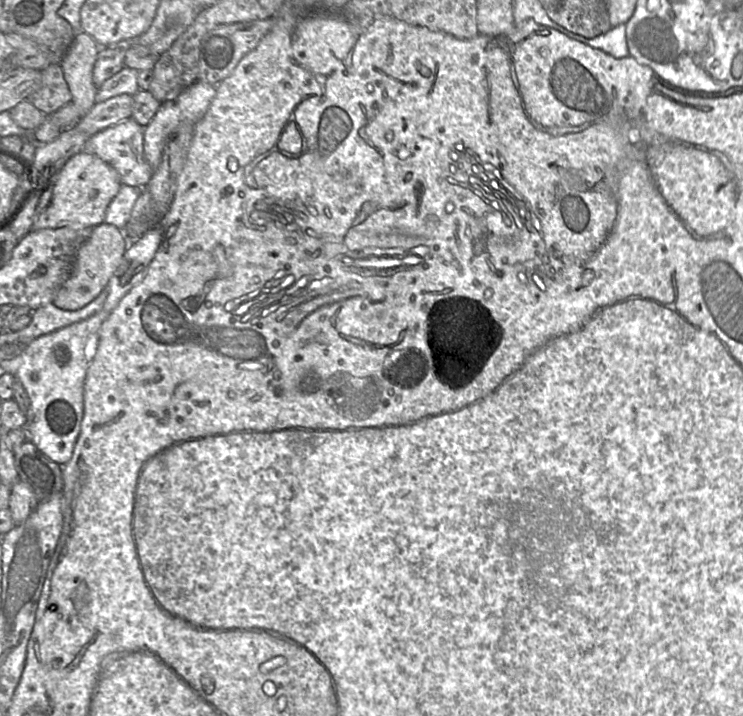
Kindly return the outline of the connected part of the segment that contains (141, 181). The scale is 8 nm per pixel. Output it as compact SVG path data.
M130 118L89 137L83 151L97 156L112 166L122 184L144 188L152 178L154 170L144 158L143 142L144 128Z

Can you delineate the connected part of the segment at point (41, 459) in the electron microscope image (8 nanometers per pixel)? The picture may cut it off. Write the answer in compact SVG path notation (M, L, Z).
M30 439L14 453L14 458L20 480L35 493L39 502L63 490L62 466L43 454Z

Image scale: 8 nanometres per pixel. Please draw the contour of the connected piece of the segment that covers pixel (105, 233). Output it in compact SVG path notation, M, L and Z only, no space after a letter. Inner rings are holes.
M101 223L92 228L89 238L79 248L68 279L57 291L52 303L63 310L79 310L94 300L107 286L129 245L124 232L114 225Z

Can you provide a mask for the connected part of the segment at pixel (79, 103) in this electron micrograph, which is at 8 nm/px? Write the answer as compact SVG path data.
M84 32L75 35L60 62L72 95L71 102L85 115L95 103L98 88L93 82L93 67L99 52L96 41Z

